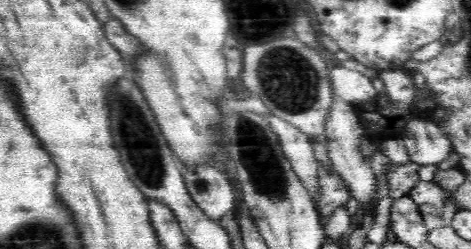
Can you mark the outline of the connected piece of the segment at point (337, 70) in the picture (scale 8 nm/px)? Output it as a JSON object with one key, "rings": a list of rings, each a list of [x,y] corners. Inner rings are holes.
{"rings":[[[335,65],[331,69],[331,84],[338,98],[346,103],[368,102],[377,95],[372,79],[356,70]]]}

